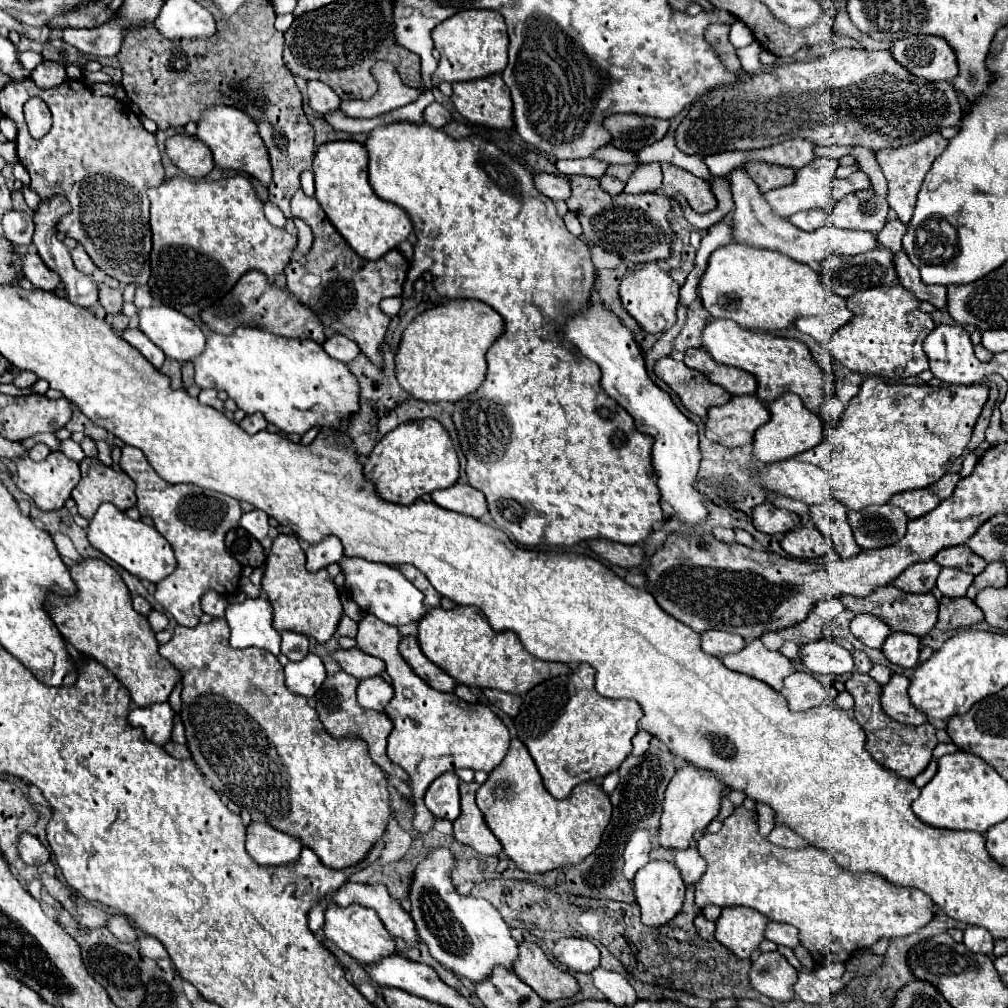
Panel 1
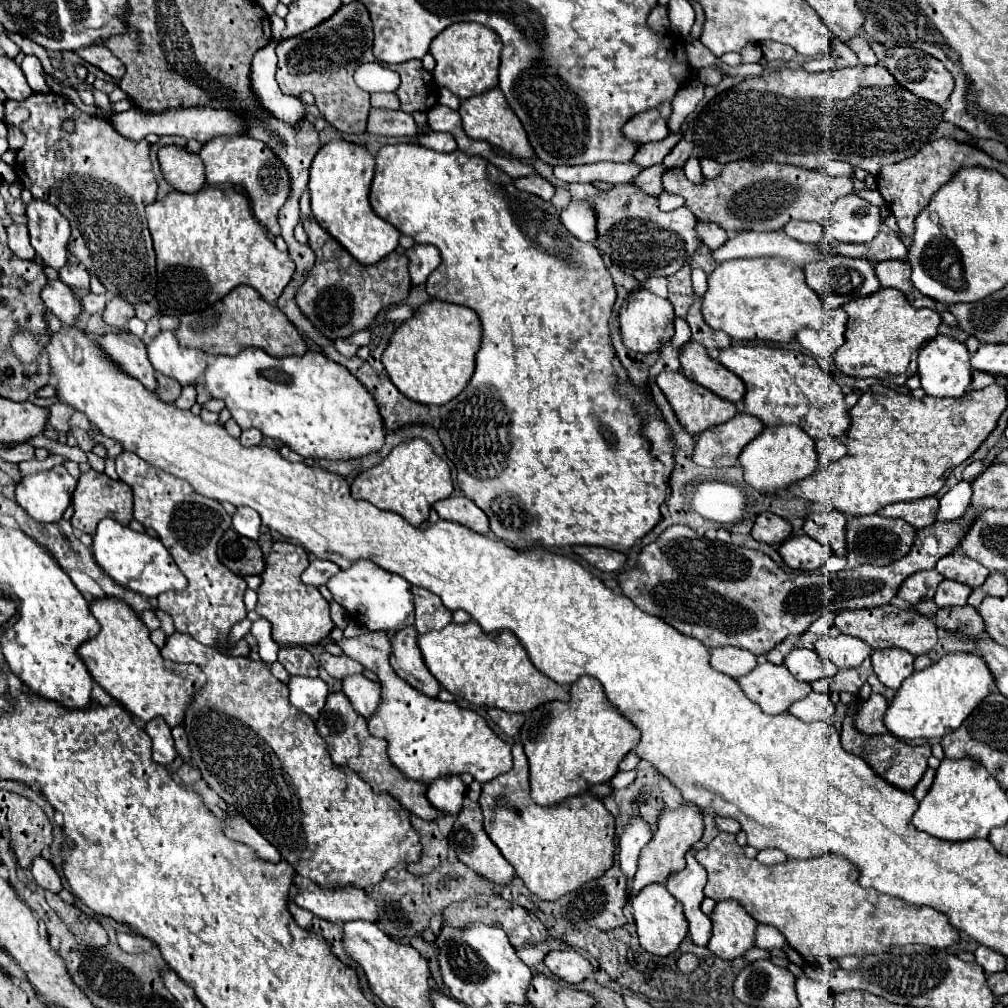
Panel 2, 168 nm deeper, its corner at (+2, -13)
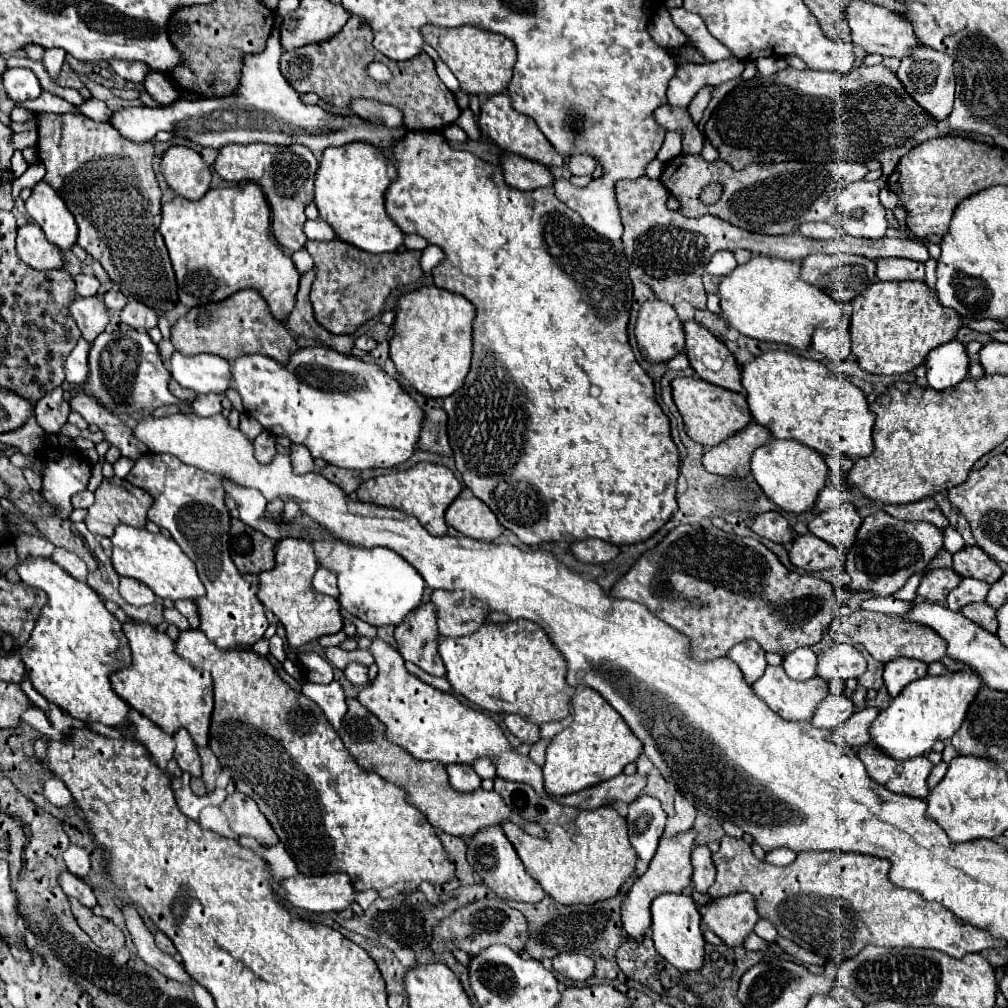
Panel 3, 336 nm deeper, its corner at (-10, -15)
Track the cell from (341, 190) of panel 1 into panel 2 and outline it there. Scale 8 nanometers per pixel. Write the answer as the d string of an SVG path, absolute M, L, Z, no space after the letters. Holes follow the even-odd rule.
M330 141L316 153L308 183L314 219L362 265L374 265L382 261L400 245L398 229L380 219L368 203L374 165L374 157L364 147L346 141Z

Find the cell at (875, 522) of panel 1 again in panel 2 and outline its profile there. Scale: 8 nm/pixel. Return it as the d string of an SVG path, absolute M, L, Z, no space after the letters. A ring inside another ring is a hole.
M862 515L850 519L846 525L846 569L870 563L870 565L888 565L904 557L914 541L916 529L902 519L884 519L880 515Z

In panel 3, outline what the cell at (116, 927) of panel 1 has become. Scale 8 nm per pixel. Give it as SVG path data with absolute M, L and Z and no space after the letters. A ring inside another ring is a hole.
M158 931L154 937L156 937L156 945L158 945L158 949L162 949L162 951L168 953L168 955L176 955L176 947L174 947L174 943L172 943L164 933Z

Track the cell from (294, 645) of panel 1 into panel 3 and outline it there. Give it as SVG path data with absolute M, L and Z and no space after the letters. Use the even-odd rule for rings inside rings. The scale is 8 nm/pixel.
M300 653L300 663L306 669L306 677L312 683L332 683L332 665L318 653Z

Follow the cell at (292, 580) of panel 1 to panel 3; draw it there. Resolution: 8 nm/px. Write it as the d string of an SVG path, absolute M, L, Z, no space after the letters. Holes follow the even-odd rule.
M280 539L276 543L276 565L270 571L264 571L258 575L258 599L264 603L266 609L270 609L278 621L286 629L288 645L298 649L312 639L318 639L322 635L332 635L342 629L342 617L340 617L340 603L334 597L326 597L318 593L312 587L312 577L318 569L318 561L314 557L314 547L306 539Z

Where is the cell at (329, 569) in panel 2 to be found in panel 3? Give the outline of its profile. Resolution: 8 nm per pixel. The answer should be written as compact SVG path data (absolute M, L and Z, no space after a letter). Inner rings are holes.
M320 567L316 573L314 573L314 589L324 593L324 595L330 595L330 597L338 597L340 591L338 591L338 585L336 585L336 575L324 567Z

